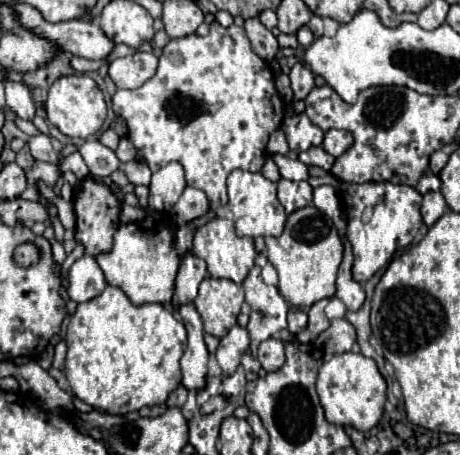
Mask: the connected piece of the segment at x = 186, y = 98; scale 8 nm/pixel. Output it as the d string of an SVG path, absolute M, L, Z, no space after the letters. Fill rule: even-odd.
M212 22L212 24L210 24L210 34L204 36L204 38L198 36L198 34L190 34L190 36L184 36L184 38L174 38L174 40L170 40L170 42L164 46L164 50L162 50L162 56L160 56L160 64L158 64L156 74L154 74L150 80L146 80L146 82L144 82L140 88L136 88L136 90L116 90L116 94L112 96L112 110L114 110L118 116L122 116L122 118L126 120L126 124L128 124L128 138L130 138L132 144L136 146L138 158L142 158L142 160L150 166L152 172L156 172L158 168L166 166L166 164L172 162L172 160L180 162L180 164L184 166L184 170L186 170L186 182L188 182L188 186L202 190L202 192L208 196L212 210L216 210L218 206L224 206L224 204L228 202L228 198L226 198L226 178L228 178L228 174L230 174L232 170L240 168L240 170L248 170L248 172L260 172L262 164L266 162L268 136L270 136L270 132L274 132L274 130L282 124L282 118L284 118L284 102L282 102L282 98L280 98L278 92L276 92L274 74L272 74L268 62L264 62L260 56L256 56L256 54L252 52L250 40L248 40L244 28L234 26L234 24L232 24L230 28L222 28L218 22Z

